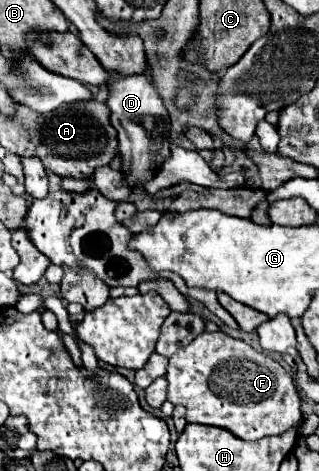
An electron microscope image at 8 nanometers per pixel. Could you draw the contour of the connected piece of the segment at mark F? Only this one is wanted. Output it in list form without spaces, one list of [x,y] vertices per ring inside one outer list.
[[[223,331],[201,333],[193,343],[169,357],[167,401],[187,407],[189,423],[229,429],[245,441],[279,435],[301,421],[301,399],[291,375],[271,357],[257,353]]]

